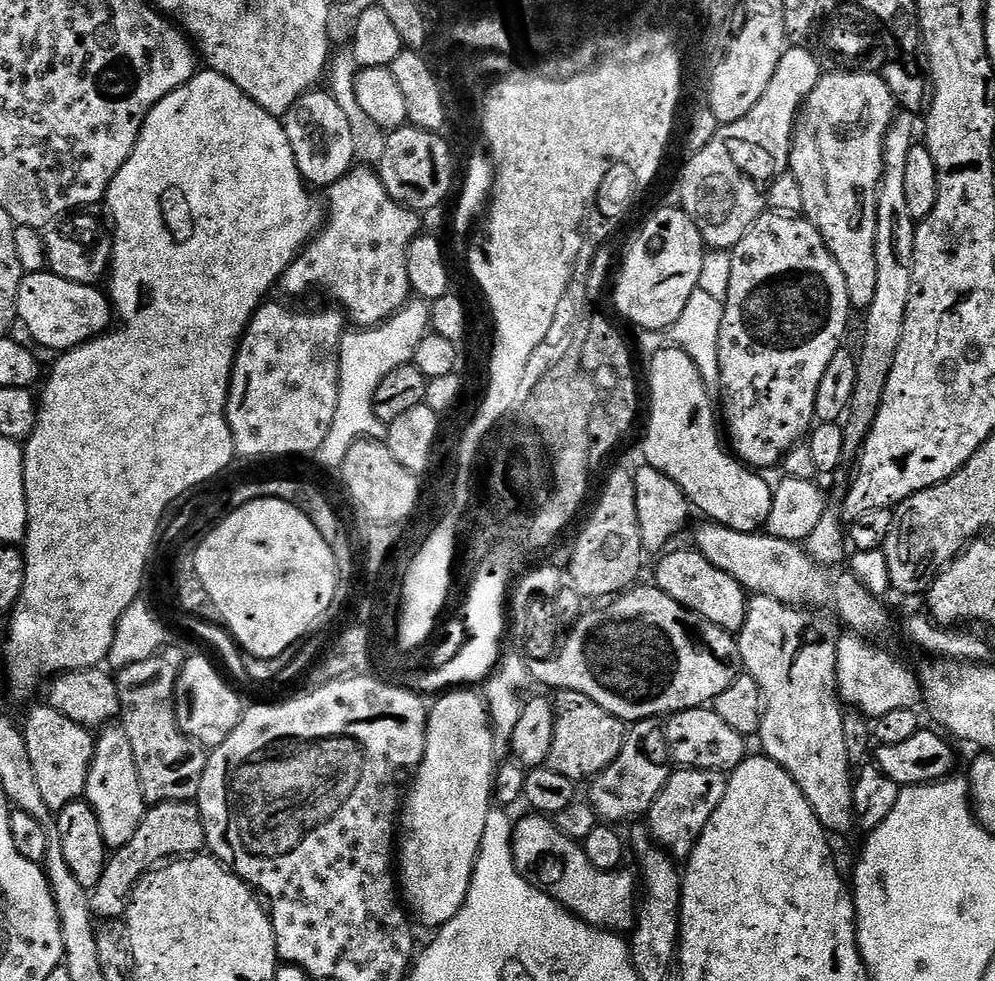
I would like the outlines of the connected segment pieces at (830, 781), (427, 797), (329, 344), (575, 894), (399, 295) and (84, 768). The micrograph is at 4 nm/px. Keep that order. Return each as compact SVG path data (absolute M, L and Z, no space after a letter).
M757 595L748 601L746 622L738 633L743 671L758 682L764 699L764 717L758 733L758 741L764 747L761 748L763 755L794 778L820 825L832 834L857 827L852 793L854 765L850 762L850 754L846 754L846 738L842 731L846 712L836 688L836 647L841 635L841 625L823 611L783 604L769 596Z
M449 690L437 700L440 701L431 705L428 714L424 757L411 781L412 793L409 796L407 793L402 804L402 839L398 844L398 888L403 903L417 925L425 924L431 930L450 922L466 902L486 830L486 818L494 804L492 782L498 767L485 697L476 690Z
M266 302L256 311L236 351L228 391L228 425L241 457L316 454L322 442L326 442L326 434L330 434L334 422L334 410L338 410L340 343L346 331L346 316L335 307L325 312L299 312L272 303Z
M527 814L521 820L515 821L512 830L512 853L516 869L523 874L532 885L544 892L550 898L557 900L567 912L575 914L579 920L585 920L590 926L603 928L605 932L617 934L631 933L636 927L638 915L638 880L625 870L607 872L598 870L590 858L586 858L583 847L577 841L571 840L559 828L555 819L547 815Z
M368 166L352 168L340 181L334 182L326 194L328 200L326 199L324 227L315 238L308 241L307 248L285 270L282 288L292 296L304 296L311 288L320 287L326 295L337 300L335 303L343 309L351 323L352 320L356 323L353 325L357 329L374 328L389 320L413 295L410 274L406 274L406 254L410 250L410 242L421 235L421 213L390 198L386 186L380 181L379 171Z
M40 702L37 708L29 710L28 717L22 720L22 731L26 738L26 750L30 750L30 762L34 766L38 791L42 793L48 809L59 814L63 808L70 806L70 802L81 799L86 790L86 778L90 774L96 749L93 733L89 729L78 726L78 722L70 722L66 714L58 714L58 710L54 710L46 702Z

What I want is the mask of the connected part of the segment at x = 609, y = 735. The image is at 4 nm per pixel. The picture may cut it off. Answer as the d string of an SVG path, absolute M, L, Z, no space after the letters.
M560 690L555 693L556 725L554 742L550 746L547 767L575 782L591 781L606 766L610 766L622 754L626 735L625 721L602 710L594 698L586 698L581 692Z

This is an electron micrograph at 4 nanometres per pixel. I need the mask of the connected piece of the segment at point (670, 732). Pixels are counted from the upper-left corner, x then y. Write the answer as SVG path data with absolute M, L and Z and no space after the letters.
M715 707L691 708L667 717L664 724L664 737L673 761L680 768L701 768L730 774L746 758L745 737L738 734L722 718L718 718Z

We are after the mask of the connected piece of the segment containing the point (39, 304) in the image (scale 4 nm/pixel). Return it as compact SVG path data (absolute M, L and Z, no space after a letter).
M47 270L24 275L18 286L16 315L28 331L27 339L33 345L49 348L52 354L63 354L79 344L87 344L89 340L103 336L113 327L114 309L109 293L100 290L97 285L70 282Z

